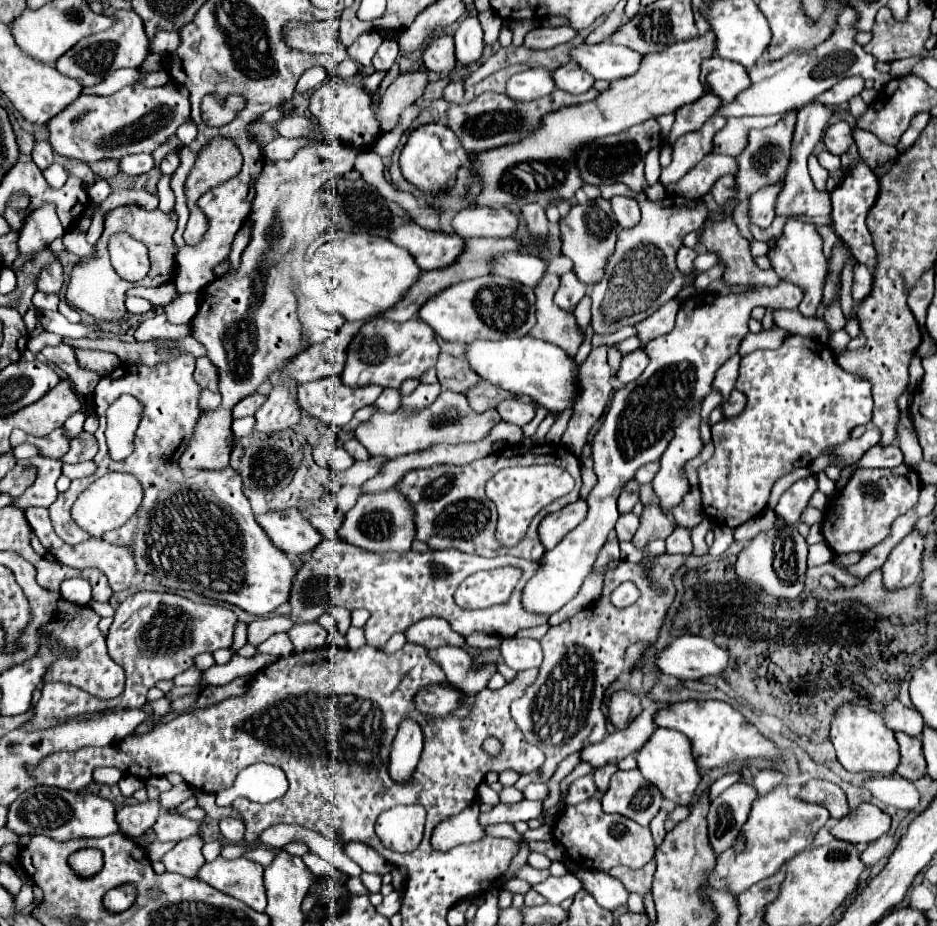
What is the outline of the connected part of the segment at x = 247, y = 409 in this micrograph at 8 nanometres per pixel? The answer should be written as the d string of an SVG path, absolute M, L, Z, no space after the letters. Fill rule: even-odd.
M252 393L252 395L244 397L242 401L238 401L238 403L234 405L232 415L234 415L234 417L254 415L254 413L256 413L256 409L260 409L260 405L262 405L264 401L266 401L266 397L264 397L264 395L260 395L260 393Z

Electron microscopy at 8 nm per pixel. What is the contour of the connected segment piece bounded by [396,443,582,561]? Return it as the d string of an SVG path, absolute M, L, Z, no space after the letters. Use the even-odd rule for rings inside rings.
M544 443L544 445L534 447L534 449L524 449L522 445L510 445L510 447L502 449L502 451L496 451L496 453L488 455L488 457L482 457L482 459L472 461L468 465L440 465L440 467L432 467L432 469L412 469L396 483L396 489L400 489L400 493L404 493L404 497L412 505L414 525L416 525L416 539L428 543L430 549L458 549L458 551L476 553L476 555L482 555L482 557L514 555L514 557L524 557L528 561L540 561L540 557L544 555L544 545L540 545L538 523L546 515L562 509L564 505L572 503L572 501L576 501L578 499L578 491L580 491L580 481L582 481L580 479L580 463L578 463L576 455L572 455L560 443L558 445ZM542 463L558 465L558 467L570 471L570 475L576 479L576 487L568 495L564 495L564 497L556 499L554 503L550 503L546 509L542 509L534 517L524 541L520 541L512 549L500 547L494 541L496 509L488 501L488 497L484 495L484 485L502 467L542 465Z

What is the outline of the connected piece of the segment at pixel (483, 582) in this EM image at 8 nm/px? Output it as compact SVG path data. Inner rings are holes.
M514 567L476 571L472 577L460 583L456 591L456 603L468 609L504 603L510 597L518 579L520 579L520 571ZM500 589L504 589L504 593L500 593Z

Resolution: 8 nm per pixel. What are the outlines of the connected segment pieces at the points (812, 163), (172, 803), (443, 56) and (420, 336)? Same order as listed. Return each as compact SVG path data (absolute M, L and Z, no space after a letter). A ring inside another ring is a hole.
M816 155L808 157L808 171L810 171L810 177L816 185L816 189L826 189L826 179L828 179L828 171L818 163Z
M182 781L180 785L174 785L170 791L160 793L160 803L164 809L170 809L170 807L176 807L182 801L186 801L190 795L192 795L192 787Z
M440 35L424 49L424 67L436 75L450 75L456 69L454 41L448 35Z
M418 317L406 323L392 323L392 321L376 319L364 325L360 333L354 337L354 341L350 343L342 381L346 385L376 383L382 387L400 387L406 379L420 377L430 367L434 367L438 353L440 349L434 339L434 331L428 329L428 325L420 321Z

